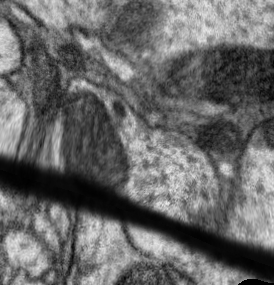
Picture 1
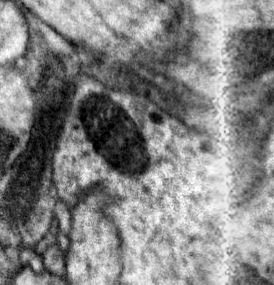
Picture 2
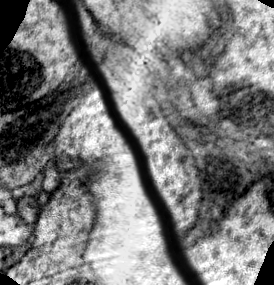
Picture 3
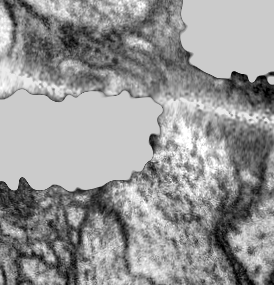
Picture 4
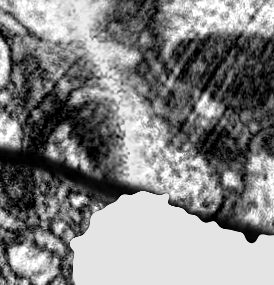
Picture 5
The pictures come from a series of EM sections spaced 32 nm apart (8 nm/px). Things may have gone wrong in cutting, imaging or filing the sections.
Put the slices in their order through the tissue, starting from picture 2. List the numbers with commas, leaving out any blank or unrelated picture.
2, 3, 4, 5, 1

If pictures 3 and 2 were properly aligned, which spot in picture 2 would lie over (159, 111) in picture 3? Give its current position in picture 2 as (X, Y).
(161, 110)

